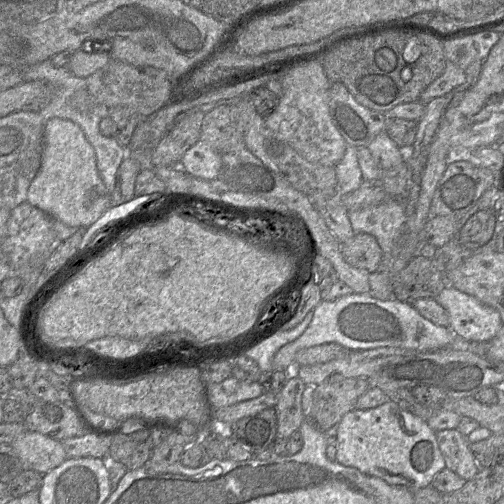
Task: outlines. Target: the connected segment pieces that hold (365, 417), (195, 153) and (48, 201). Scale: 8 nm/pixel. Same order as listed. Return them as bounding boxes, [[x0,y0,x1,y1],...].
[[335,402,445,490],[179,140,222,180],[26,117,111,228]]

